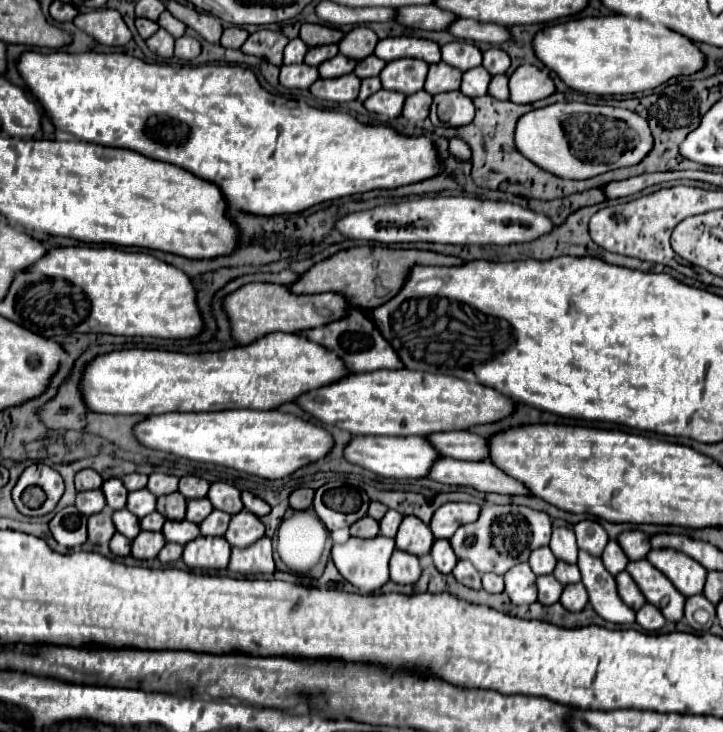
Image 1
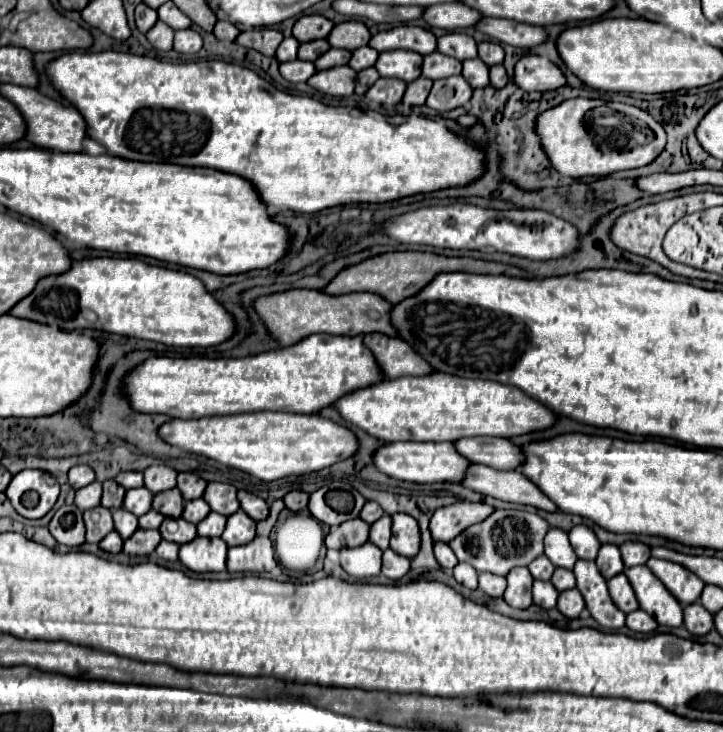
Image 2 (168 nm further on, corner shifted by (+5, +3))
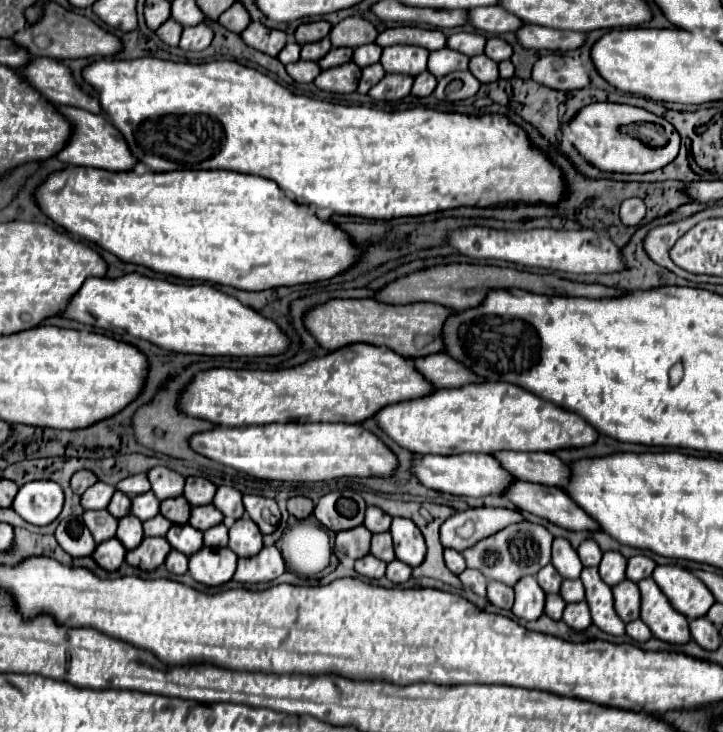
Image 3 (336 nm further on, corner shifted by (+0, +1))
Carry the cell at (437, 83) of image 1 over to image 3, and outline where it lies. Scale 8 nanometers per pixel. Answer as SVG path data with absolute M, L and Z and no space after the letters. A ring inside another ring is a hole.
M448 47L432 51L428 57L428 71L434 73L436 79L442 79L446 73L454 73L454 71L466 71L468 69L468 57L452 51Z

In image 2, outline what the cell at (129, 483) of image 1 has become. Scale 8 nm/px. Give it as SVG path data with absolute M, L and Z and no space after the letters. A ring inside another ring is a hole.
M125 471L125 473L119 473L115 477L115 481L125 489L135 489L135 487L143 485L143 473L141 471Z

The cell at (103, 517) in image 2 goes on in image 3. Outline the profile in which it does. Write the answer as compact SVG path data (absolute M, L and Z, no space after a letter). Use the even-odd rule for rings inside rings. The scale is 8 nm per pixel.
M102 509L102 511L86 511L84 513L84 523L90 529L94 541L102 543L102 541L112 539L116 535L118 519L112 517L106 509Z

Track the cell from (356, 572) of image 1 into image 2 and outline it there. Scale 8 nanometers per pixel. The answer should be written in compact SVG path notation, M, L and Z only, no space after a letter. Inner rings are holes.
M371 543L357 549L341 549L341 567L357 579L375 577L381 571L381 549Z

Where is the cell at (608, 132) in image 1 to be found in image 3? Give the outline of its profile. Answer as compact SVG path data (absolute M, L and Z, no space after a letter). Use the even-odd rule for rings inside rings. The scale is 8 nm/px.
M590 103L582 107L568 121L568 131L586 161L606 173L648 173L662 169L676 159L680 147L680 135L664 117L620 103Z

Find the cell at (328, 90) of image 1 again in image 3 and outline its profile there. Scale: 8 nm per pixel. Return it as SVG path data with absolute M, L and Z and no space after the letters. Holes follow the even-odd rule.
M350 61L346 65L340 65L340 67L332 67L332 69L322 71L314 79L314 85L318 89L332 91L332 93L352 93L358 87L360 75L362 75L362 69Z

